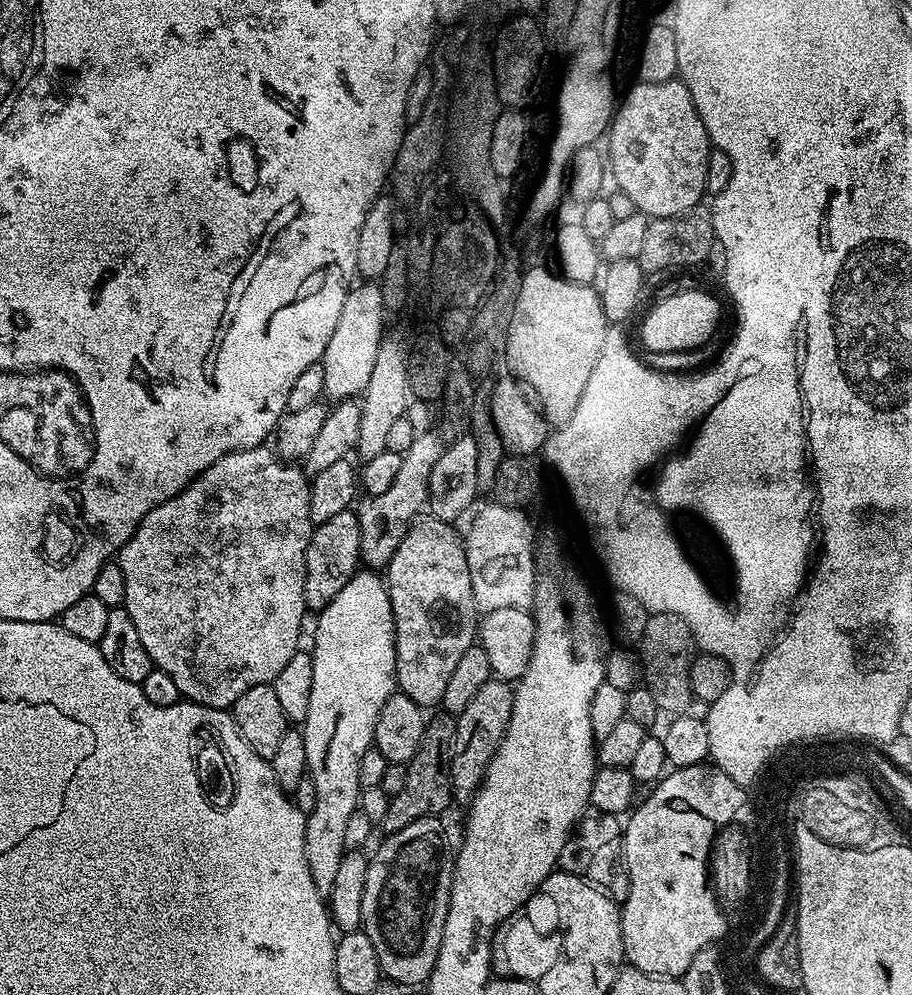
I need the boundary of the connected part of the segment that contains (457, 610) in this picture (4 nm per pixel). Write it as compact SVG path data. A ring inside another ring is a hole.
M417 518L386 569L396 627L396 686L414 703L439 705L462 654L478 640L478 609L468 578L464 545L447 520Z

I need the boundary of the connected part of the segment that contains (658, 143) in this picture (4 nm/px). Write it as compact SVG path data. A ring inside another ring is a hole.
M679 78L666 82L636 82L625 96L623 93L613 115L607 140L606 156L610 161L611 179L616 179L615 187L634 201L638 212L643 212L649 218L670 218L697 207L703 201L700 199L705 199L710 141L706 126L702 126L702 118L698 118L694 98L690 98L690 90L686 90Z

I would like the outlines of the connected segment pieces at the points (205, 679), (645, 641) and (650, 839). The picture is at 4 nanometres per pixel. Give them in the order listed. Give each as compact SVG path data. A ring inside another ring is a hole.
M271 447L247 448L218 458L202 474L198 474L176 496L162 501L150 514L140 519L134 534L120 547L118 563L122 578L126 578L126 598L122 605L130 614L130 622L138 629L138 638L150 654L155 667L166 670L170 679L178 685L185 701L200 705L204 710L228 710L242 694L259 684L271 685L285 669L300 644L300 627L304 624L306 605L303 596L304 574L306 572L306 546L312 537L314 527L310 518L310 480L303 467L280 459Z
M653 612L646 622L646 634L638 645L638 655L642 665L642 680L654 694L654 702L661 713L687 713L694 699L690 686L690 666L698 655L696 638L692 634L692 627L673 612Z
M708 762L669 771L649 792L652 793L635 805L623 825L624 867L628 869L628 897L622 902L620 922L624 931L624 954L631 967L649 972L651 976L680 978L694 956L711 945L718 934L720 906L715 904L715 896L708 895L707 887L702 884L705 876L702 862L721 827L745 811L746 792L734 782L734 778Z

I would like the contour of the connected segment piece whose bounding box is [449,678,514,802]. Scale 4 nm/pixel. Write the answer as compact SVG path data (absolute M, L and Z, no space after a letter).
M495 678L486 682L478 694L467 704L456 717L456 737L452 748L452 762L449 773L452 776L452 791L455 799L463 802L471 801L477 788L484 782L484 775L506 734L506 726L510 722L510 714L514 706L512 697L514 688L509 681Z

